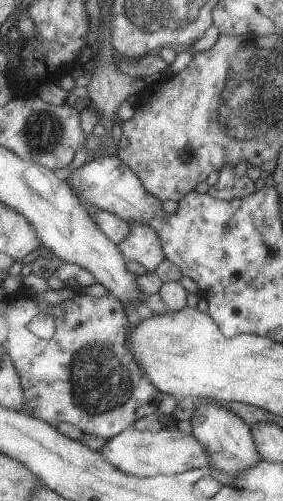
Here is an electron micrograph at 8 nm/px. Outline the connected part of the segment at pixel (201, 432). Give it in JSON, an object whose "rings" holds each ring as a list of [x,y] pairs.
{"rings":[[[209,398],[201,399],[202,403],[197,405],[193,416],[194,435],[209,450],[210,457],[213,458],[213,468],[225,474],[239,476],[254,468],[262,461],[257,443],[254,441],[253,431],[250,427],[231,410],[227,410],[225,405],[219,401]]]}

